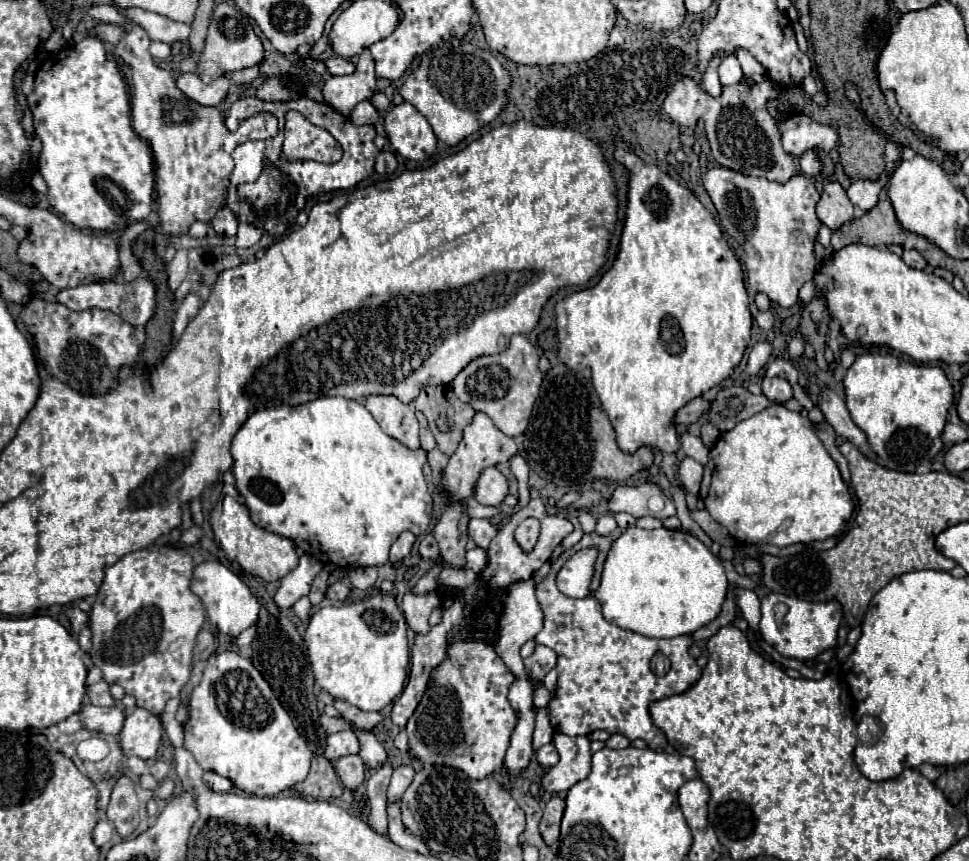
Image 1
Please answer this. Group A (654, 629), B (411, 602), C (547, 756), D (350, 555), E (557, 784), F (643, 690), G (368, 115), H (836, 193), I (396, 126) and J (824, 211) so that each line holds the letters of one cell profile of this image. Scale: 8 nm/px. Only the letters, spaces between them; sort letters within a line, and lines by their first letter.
A
B
C
D
E
F
G
H J
I

